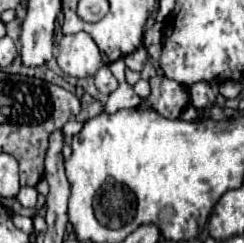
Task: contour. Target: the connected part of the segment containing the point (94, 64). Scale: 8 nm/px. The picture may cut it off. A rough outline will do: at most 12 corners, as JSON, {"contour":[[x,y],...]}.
{"contour":[[86,32],[58,42],[58,66],[74,78],[102,66],[98,46]]}

